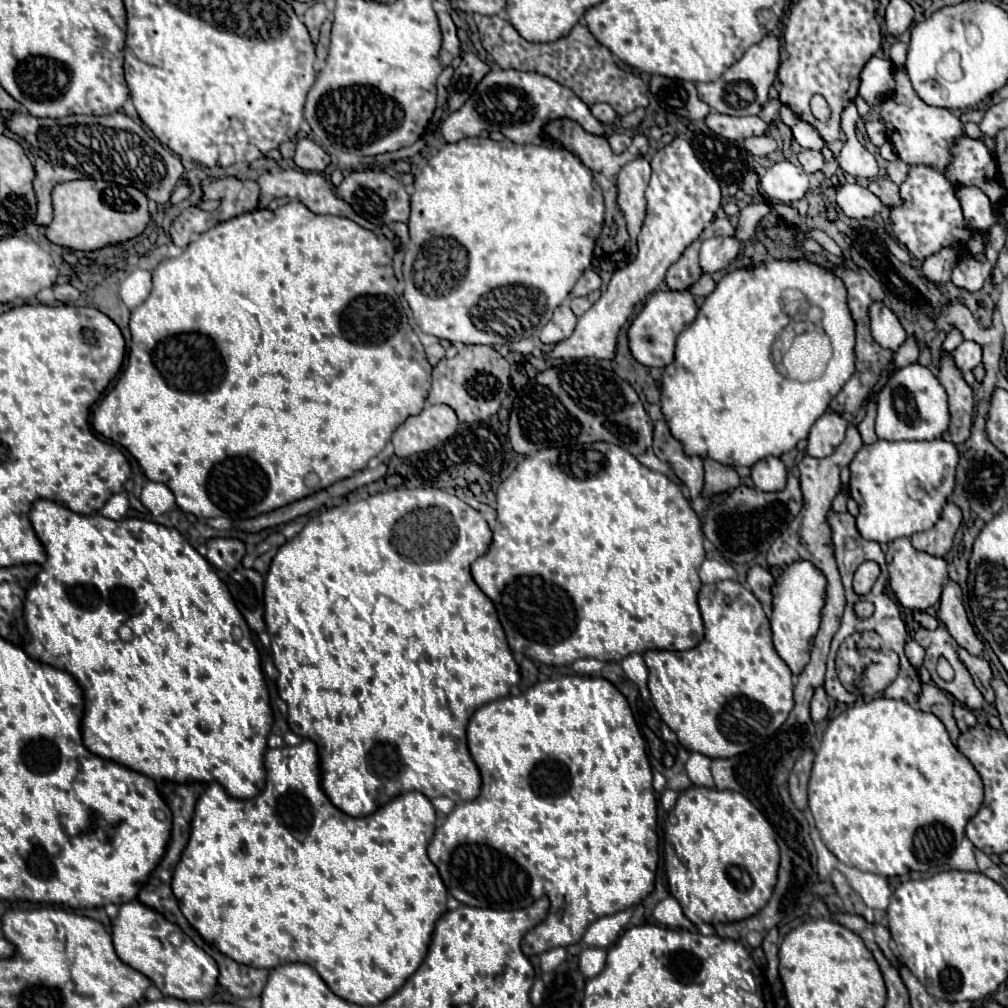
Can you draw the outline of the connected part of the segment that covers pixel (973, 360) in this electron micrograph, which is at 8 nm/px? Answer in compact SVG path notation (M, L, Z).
M963 341L955 351L953 351L953 359L955 365L965 373L969 369L975 369L981 363L981 345L975 341Z

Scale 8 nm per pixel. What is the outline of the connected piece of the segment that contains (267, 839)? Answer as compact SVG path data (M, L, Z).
M303 739L295 747L281 747L281 749L269 749L265 755L265 769L267 771L267 786L265 791L253 799L233 799L225 793L225 789L219 783L211 783L209 789L199 797L195 805L195 815L191 823L191 837L189 843L181 855L181 861L173 875L173 893L179 901L181 913L185 919L201 933L201 937L209 943L215 943L215 947L235 959L237 963L251 965L251 967L263 967L263 969L275 969L283 963L307 963L311 965L321 979L329 985L331 991L335 991L341 999L357 1005L379 1005L387 997L391 997L421 965L421 961L427 955L429 941L435 929L437 919L447 911L447 889L439 877L437 867L427 857L427 845L435 831L435 807L431 801L417 791L403 793L395 799L391 799L385 807L377 809L375 813L367 817L351 817L337 809L329 797L325 795L321 787L321 767L319 767L319 755L317 745L309 739Z

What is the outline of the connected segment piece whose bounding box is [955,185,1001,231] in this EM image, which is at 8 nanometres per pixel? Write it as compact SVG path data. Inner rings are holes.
M955 187L955 195L961 203L963 217L971 229L983 229L987 231L991 225L999 223L1001 217L995 217L991 213L991 201L979 187Z

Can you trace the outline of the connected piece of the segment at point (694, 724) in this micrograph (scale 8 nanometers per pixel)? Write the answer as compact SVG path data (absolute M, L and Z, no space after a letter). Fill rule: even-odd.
M719 581L703 585L699 591L699 609L705 621L705 639L687 651L647 651L649 691L661 719L677 733L683 747L703 753L711 759L733 757L761 743L793 709L793 681L785 661L777 655L771 641L769 619L759 599L737 581Z

